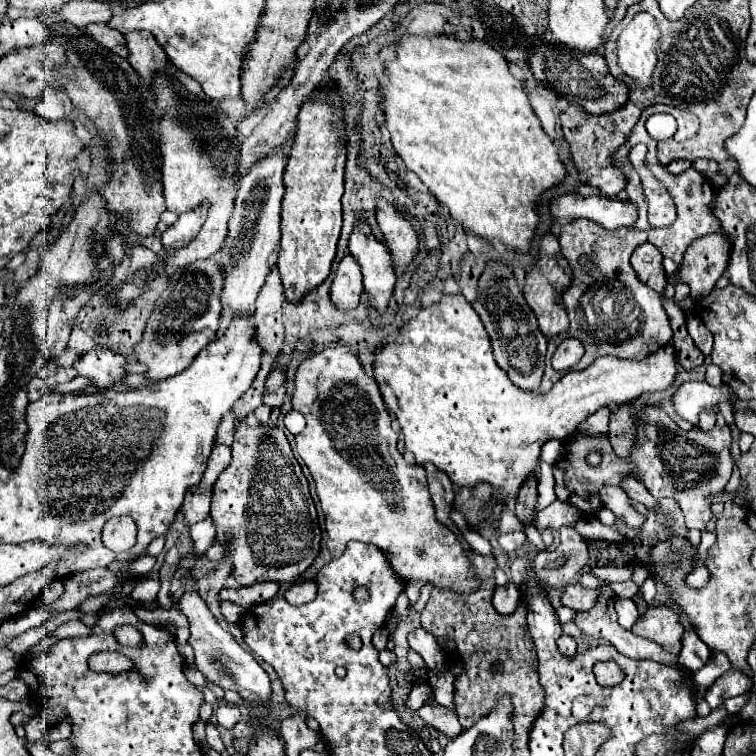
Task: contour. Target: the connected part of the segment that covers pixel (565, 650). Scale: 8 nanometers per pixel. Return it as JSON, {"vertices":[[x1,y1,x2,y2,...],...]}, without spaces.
{"vertices":[[562,634,562,636,558,638,558,648,560,648,560,652,562,652,562,654,572,656,572,654,576,654,576,640,574,640,572,636]]}

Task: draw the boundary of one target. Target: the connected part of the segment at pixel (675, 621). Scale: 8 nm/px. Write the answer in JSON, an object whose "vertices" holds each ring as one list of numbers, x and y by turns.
{"vertices":[[666,604,650,606,646,616,634,622,632,632,658,642,666,652,672,652,676,656,682,650,680,638,684,634,684,626,680,622,680,614,670,610]]}

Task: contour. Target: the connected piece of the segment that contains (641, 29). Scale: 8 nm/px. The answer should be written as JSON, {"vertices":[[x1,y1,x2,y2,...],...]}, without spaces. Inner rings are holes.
{"vertices":[[640,12,618,38,618,66,642,88,648,88,656,64,658,26,654,16]]}

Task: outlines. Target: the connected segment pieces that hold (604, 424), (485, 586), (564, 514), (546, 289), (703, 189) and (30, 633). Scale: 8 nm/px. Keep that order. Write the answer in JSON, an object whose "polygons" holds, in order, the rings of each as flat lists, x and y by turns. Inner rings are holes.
{"polygons":[[[604,408,604,410,600,410,600,412,596,412,596,414,592,414,584,424,580,424,580,428,584,428,584,430,588,430,588,432,596,432,596,434,600,434,600,432,608,432,608,422,610,422,610,416,608,416,608,408]],[[426,464,424,468,428,474,428,486,436,508,436,520,448,530,452,530,462,542,462,546,466,548,466,556,472,560,472,566,476,568,476,576,480,576,480,590,472,596,456,596,454,592,432,588,430,598,420,614,420,626,430,634,434,634,436,638,450,638,456,642,454,658,456,662,462,664,464,672,454,680,454,706,462,728,470,728,480,716,484,716,484,712,488,712,488,708,492,708,492,704,496,704,496,700,504,692,510,692,514,696,512,702,516,708,516,716,514,716,516,740,512,746,524,748,524,744,528,744,528,732,544,708,544,688,538,682,538,658,536,658,532,636,526,624,510,624,510,616,500,616,494,610,492,594,496,588,494,582,496,558,476,554,466,544,462,532,448,518,454,502,452,482,434,464]],[[552,502,543,510,543,515,537,515,537,530,546,547,553,544,553,532,559,531,562,526,574,526,584,518,578,508,572,508,572,504,564,502]],[[546,234,540,240,540,260,538,264,526,274,526,286,524,286,524,298,528,302,528,306,532,308,532,312,538,318,538,326,542,330,542,334,546,336,546,340,552,340,554,336,568,332,568,316,566,310,560,302,562,292,572,284,572,268,568,266,568,262,564,260,562,252,560,252,560,244,556,240,554,234]],[[638,122,630,134,630,140,622,146,622,150,630,150,634,144,640,144,644,142,648,146,648,156,646,156,646,162,648,162,648,168,652,170,652,174,670,190,670,194,674,196,674,202,676,202,676,208,678,208,678,218,674,220,672,226,666,226,666,228,652,228,648,226,648,220,644,218,644,210,640,210,640,218,636,220,636,228,638,230,646,230,648,232,648,240,666,256,666,258,672,258,676,264,682,262,682,256,686,252,686,248,700,236,706,236,706,234,712,234,720,228,720,220,708,212,708,204,714,200,714,194,712,194,712,184,693,168,690,168,680,174,674,175,668,172,668,168,664,164,658,162,658,150,656,150,656,140,650,138,650,134,646,132,646,122]],[[44,626,30,628,30,630,26,630,24,634,18,634,14,640,8,640,6,646,8,646,12,652,16,652,16,654,24,654,26,650,34,648,34,646,38,644,38,640,44,638,44,636,46,636,46,628,44,628]]]}

